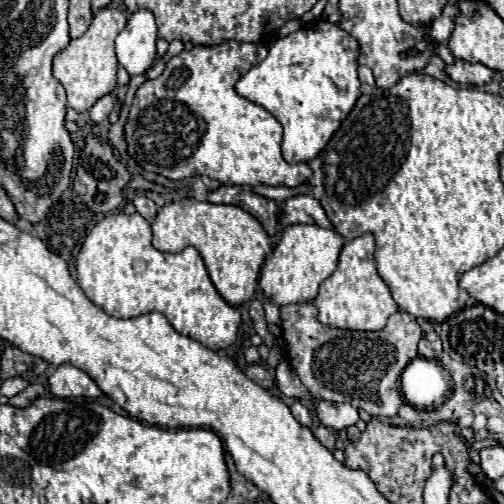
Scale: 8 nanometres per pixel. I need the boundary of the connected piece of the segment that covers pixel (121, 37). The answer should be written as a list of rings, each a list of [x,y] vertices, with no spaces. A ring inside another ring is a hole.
[[[150,10],[128,16],[126,28],[116,36],[116,56],[130,76],[144,74],[156,60],[156,22]]]

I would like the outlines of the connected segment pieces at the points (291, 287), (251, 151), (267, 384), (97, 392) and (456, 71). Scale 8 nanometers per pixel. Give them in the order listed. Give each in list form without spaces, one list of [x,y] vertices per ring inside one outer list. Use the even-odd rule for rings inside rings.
[[[308,224],[286,226],[280,242],[276,244],[272,256],[264,262],[260,272],[260,288],[264,292],[264,298],[272,300],[276,306],[314,300],[318,286],[336,270],[342,246],[344,242],[334,230]]]
[[[228,40],[228,42],[222,42],[218,46],[194,46],[192,50],[184,50],[180,52],[178,56],[174,56],[166,70],[154,78],[154,80],[146,80],[138,90],[136,90],[136,96],[132,100],[132,108],[130,108],[130,114],[128,114],[128,120],[126,120],[126,126],[124,126],[124,136],[126,136],[126,150],[128,150],[128,156],[134,158],[146,172],[154,172],[154,174],[160,174],[164,178],[170,178],[170,180],[186,180],[186,178],[196,178],[196,176],[210,176],[214,180],[220,180],[222,184],[226,186],[260,186],[260,184],[268,184],[268,186],[298,186],[302,182],[306,182],[310,176],[312,176],[312,170],[308,168],[308,164],[300,162],[300,164],[288,164],[284,158],[282,158],[282,152],[280,152],[280,142],[282,142],[282,126],[280,122],[268,112],[264,110],[262,106],[242,98],[236,94],[234,90],[234,84],[258,62],[262,62],[266,58],[268,50],[264,44],[246,44],[246,42],[236,42],[236,40]]]
[[[250,364],[250,366],[246,366],[246,376],[250,378],[250,380],[254,380],[256,384],[260,384],[260,386],[264,386],[264,388],[272,388],[274,386],[274,380],[272,380],[272,376],[266,372],[266,368],[262,366],[262,364]]]
[[[62,364],[56,368],[56,372],[48,380],[50,392],[58,398],[70,398],[70,396],[84,396],[84,398],[98,398],[102,396],[102,390],[98,384],[80,368]]]
[[[454,60],[454,64],[448,64],[446,74],[458,84],[476,84],[476,86],[490,82],[494,76],[494,72],[484,64],[472,64],[464,60]]]

